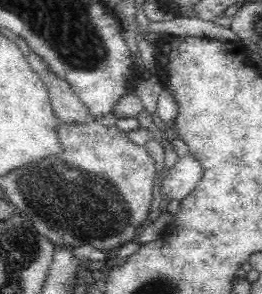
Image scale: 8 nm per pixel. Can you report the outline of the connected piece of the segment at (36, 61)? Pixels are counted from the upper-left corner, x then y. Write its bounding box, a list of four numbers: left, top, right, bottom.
[27,52,95,124]

